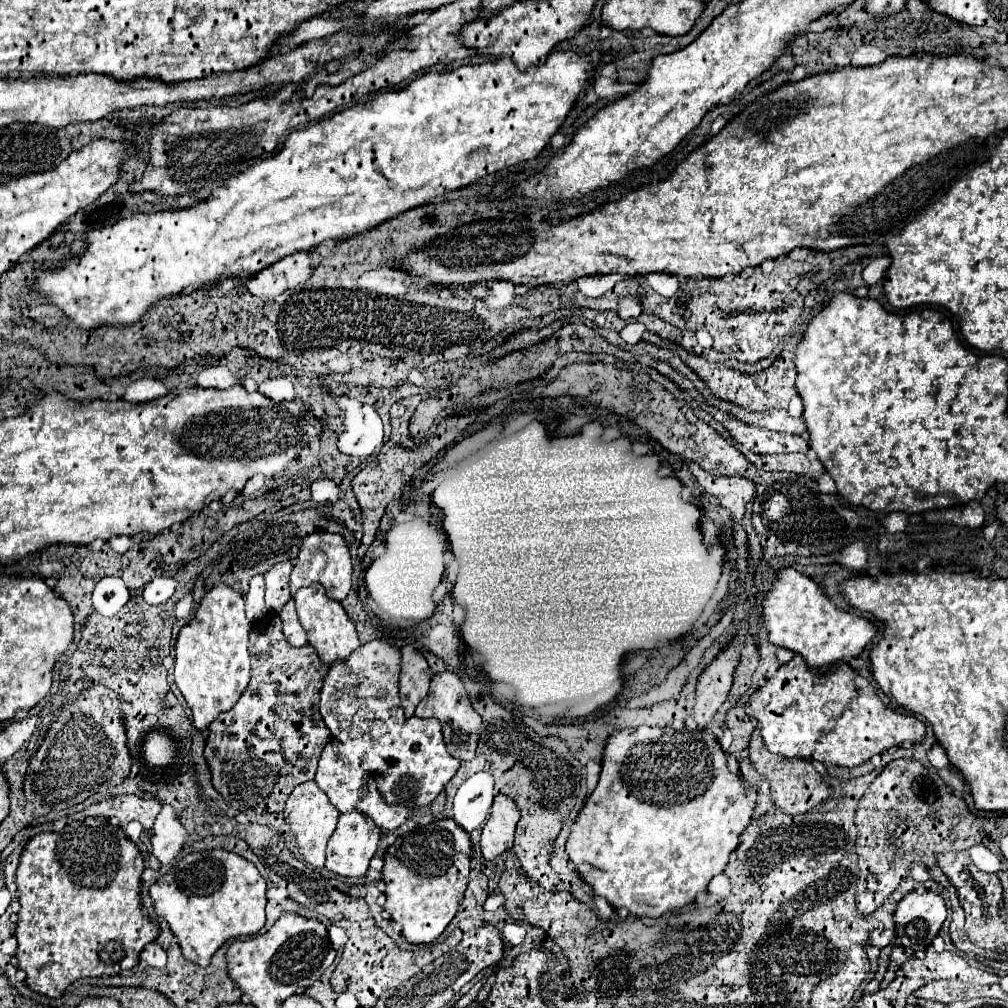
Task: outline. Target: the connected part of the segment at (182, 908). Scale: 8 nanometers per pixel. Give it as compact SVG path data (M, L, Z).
M224 849L188 853L176 863L170 883L166 883L164 875L150 887L150 897L156 913L168 921L172 933L178 937L182 955L200 967L210 963L224 941L256 935L266 921L264 877L254 863Z

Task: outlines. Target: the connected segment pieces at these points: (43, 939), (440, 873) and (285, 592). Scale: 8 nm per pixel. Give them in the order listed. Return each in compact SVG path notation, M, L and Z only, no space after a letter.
M96 817L74 821L62 831L34 835L22 851L16 871L16 885L20 893L20 913L16 923L18 961L26 971L26 985L32 991L46 997L62 997L68 985L84 977L118 975L132 969L140 961L144 945L152 943L160 925L142 915L140 903L140 875L144 871L144 859L136 843L132 843L122 827L110 825Z
M440 817L426 827L398 837L384 855L382 879L386 883L386 905L392 921L402 925L402 937L410 943L432 943L454 919L458 903L468 885L472 859L470 835L454 819Z
M282 561L264 573L264 577L266 577L266 607L272 613L280 613L282 607L290 601L290 589L288 589L290 571L292 571L292 563Z

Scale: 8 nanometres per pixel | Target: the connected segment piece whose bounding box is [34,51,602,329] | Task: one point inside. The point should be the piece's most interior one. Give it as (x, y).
(342, 176)

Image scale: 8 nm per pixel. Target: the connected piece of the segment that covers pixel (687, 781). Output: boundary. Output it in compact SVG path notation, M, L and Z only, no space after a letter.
M684 725L682 731L674 729L674 727L638 727L638 729L622 729L616 731L608 737L606 749L604 749L604 757L602 757L602 773L600 773L600 781L596 785L596 789L592 791L592 795L588 797L586 805L582 807L582 811L578 813L570 835L566 839L566 853L570 857L570 861L576 865L576 871L580 873L580 877L594 889L596 895L604 897L612 907L620 909L628 909L632 915L636 917L660 917L666 911L672 909L680 909L688 903L692 903L696 899L698 893L706 891L710 879L718 873L724 871L724 867L728 865L728 857L730 853L738 847L740 843L740 833L748 827L750 819L752 819L752 811L756 807L756 787L748 787L742 781L740 773L732 773L728 769L728 755L722 751L718 737L712 735L708 729L688 729Z

